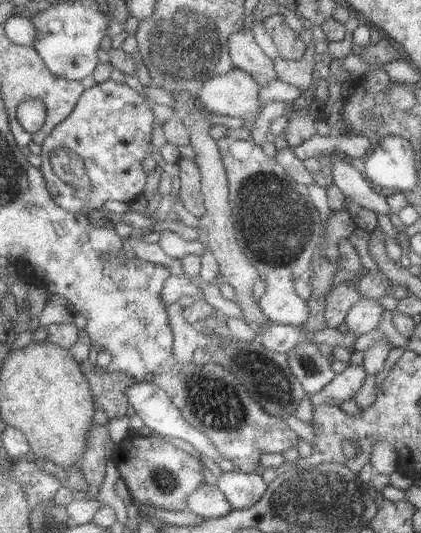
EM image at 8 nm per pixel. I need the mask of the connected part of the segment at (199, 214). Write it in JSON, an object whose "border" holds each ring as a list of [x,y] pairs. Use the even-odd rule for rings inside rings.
{"border":[[[182,157],[178,160],[181,165],[180,200],[196,218],[204,219],[207,205],[203,194],[202,174],[195,160]]]}

